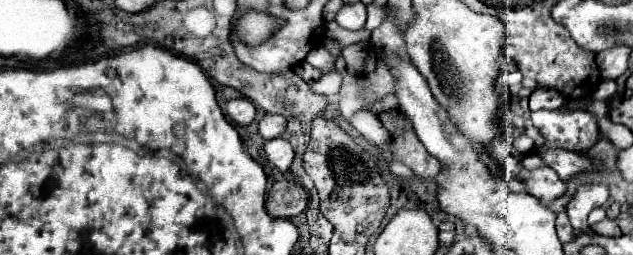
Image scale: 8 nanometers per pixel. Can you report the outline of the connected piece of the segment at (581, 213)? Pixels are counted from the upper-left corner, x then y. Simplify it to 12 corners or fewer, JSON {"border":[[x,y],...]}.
{"border":[[581,185],[565,207],[573,229],[609,199],[607,185]]}

